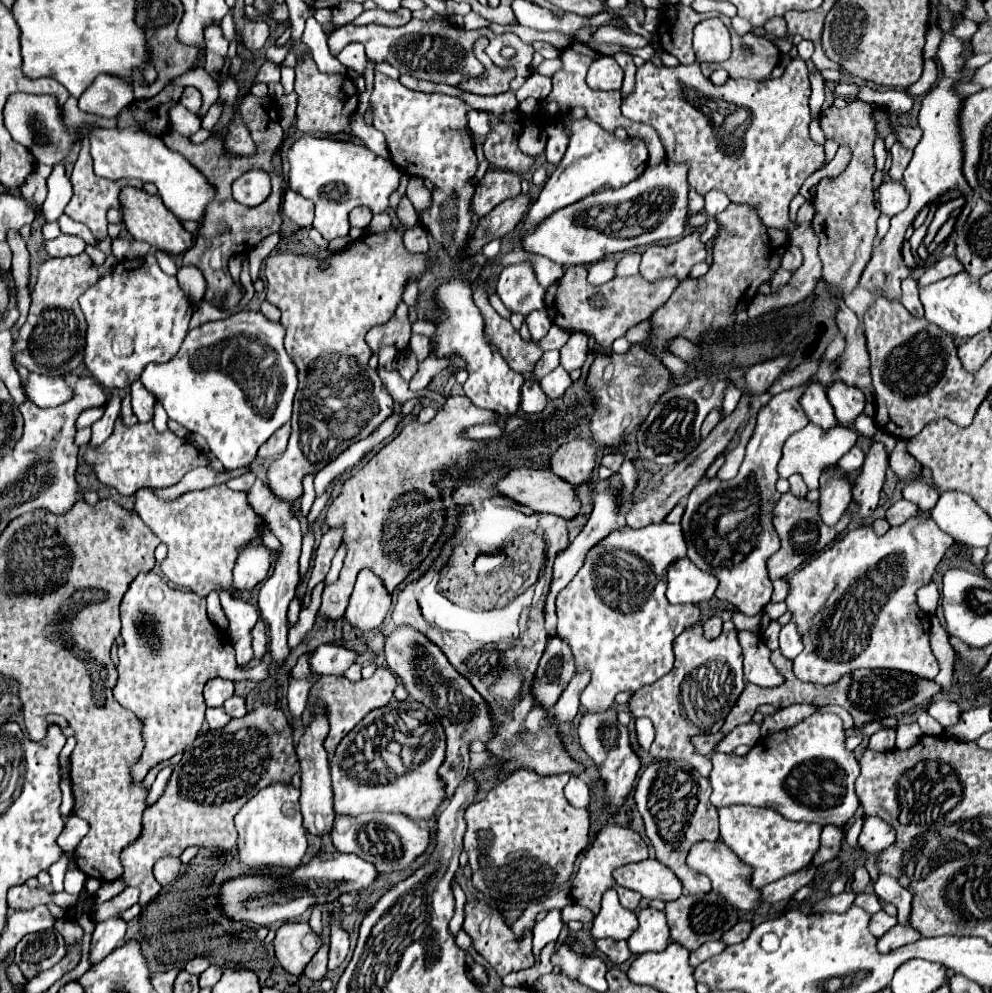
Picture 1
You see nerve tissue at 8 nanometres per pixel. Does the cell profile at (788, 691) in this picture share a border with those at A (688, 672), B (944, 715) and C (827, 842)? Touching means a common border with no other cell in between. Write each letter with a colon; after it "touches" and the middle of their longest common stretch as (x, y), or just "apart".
A: touches (721, 726)
B: touches (931, 700)
C: apart

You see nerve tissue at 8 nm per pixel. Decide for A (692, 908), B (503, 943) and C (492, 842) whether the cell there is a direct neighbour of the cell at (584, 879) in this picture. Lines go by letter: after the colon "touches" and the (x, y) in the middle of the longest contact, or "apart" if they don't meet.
A: apart
B: apart
C: touches (570, 878)

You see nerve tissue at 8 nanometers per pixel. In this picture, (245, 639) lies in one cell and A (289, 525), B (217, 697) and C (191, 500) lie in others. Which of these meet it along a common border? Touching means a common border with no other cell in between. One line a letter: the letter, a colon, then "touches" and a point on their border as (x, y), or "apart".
A: touches (258, 608)
B: apart
C: touches (230, 595)

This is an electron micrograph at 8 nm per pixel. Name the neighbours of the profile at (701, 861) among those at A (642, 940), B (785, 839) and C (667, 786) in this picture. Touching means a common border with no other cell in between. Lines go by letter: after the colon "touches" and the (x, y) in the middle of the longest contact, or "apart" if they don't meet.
A: apart
B: touches (741, 861)
C: touches (695, 869)

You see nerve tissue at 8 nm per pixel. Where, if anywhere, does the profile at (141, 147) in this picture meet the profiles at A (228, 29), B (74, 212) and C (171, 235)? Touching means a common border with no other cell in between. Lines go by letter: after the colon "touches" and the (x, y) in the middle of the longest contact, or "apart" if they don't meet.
A: apart
B: touches (104, 177)
C: touches (167, 207)

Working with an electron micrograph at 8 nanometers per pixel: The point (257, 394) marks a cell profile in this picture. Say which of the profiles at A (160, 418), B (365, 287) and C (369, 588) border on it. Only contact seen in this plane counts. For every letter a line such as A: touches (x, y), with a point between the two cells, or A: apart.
A: touches (164, 408)
B: touches (295, 367)
C: apart

